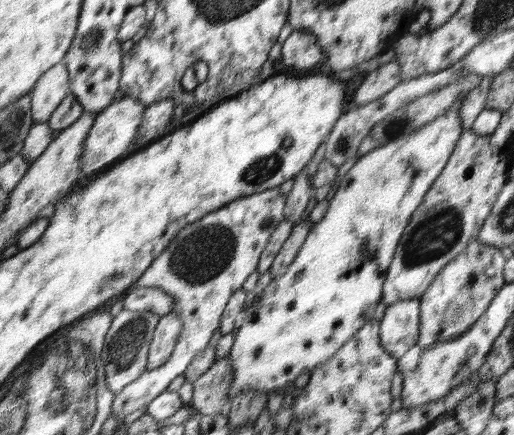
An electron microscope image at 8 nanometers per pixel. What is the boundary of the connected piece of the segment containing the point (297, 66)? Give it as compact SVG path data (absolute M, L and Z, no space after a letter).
M292 30L282 44L280 63L282 69L288 71L314 71L322 63L326 63L327 53L319 46L317 37L307 30Z

